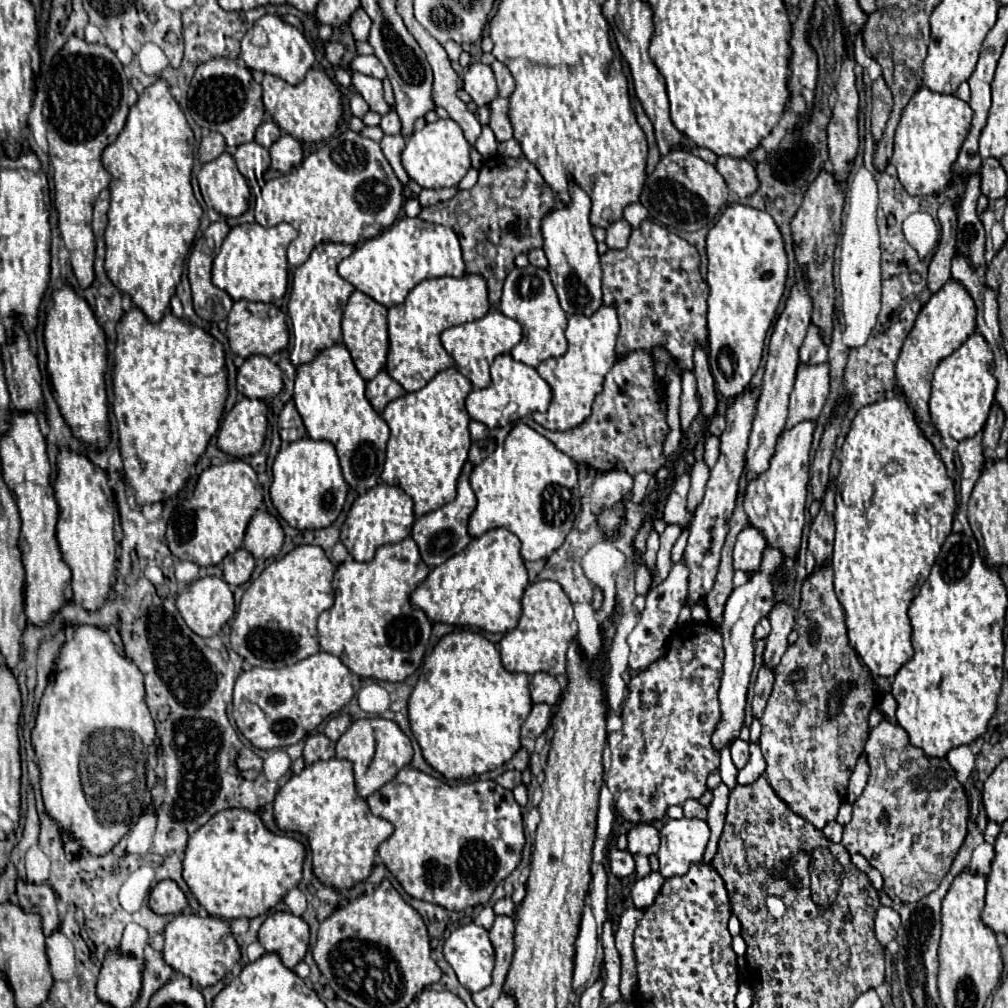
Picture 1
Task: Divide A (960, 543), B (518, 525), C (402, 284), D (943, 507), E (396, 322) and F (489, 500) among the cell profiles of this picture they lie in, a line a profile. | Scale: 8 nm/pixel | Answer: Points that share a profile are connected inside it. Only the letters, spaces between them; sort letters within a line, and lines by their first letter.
A
B F
C
D
E

